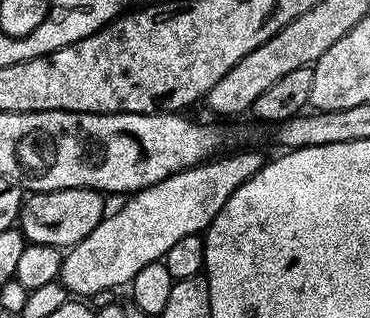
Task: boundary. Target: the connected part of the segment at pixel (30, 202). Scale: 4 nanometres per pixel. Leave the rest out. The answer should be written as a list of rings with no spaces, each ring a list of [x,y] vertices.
[[[89,187],[78,189],[58,189],[57,191],[37,191],[27,196],[18,216],[18,229],[25,240],[38,245],[54,245],[70,249],[85,239],[104,220],[105,196]]]

